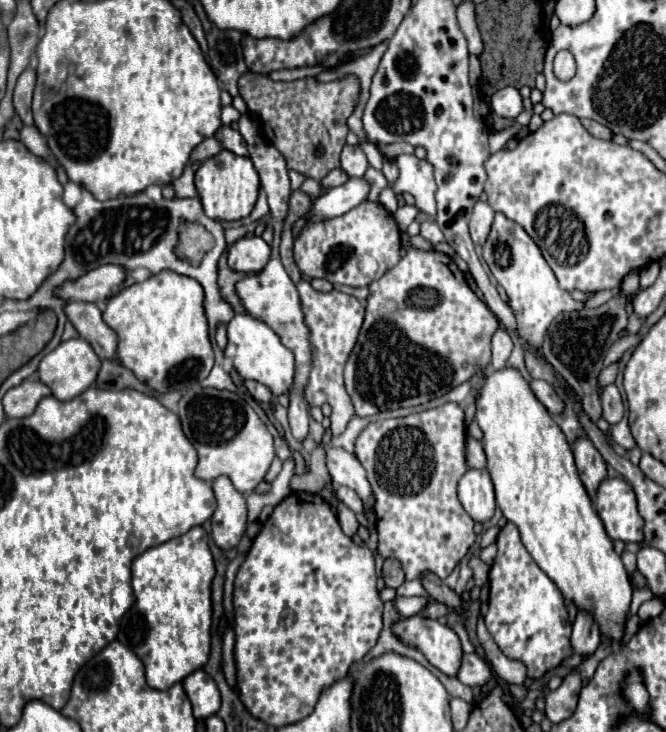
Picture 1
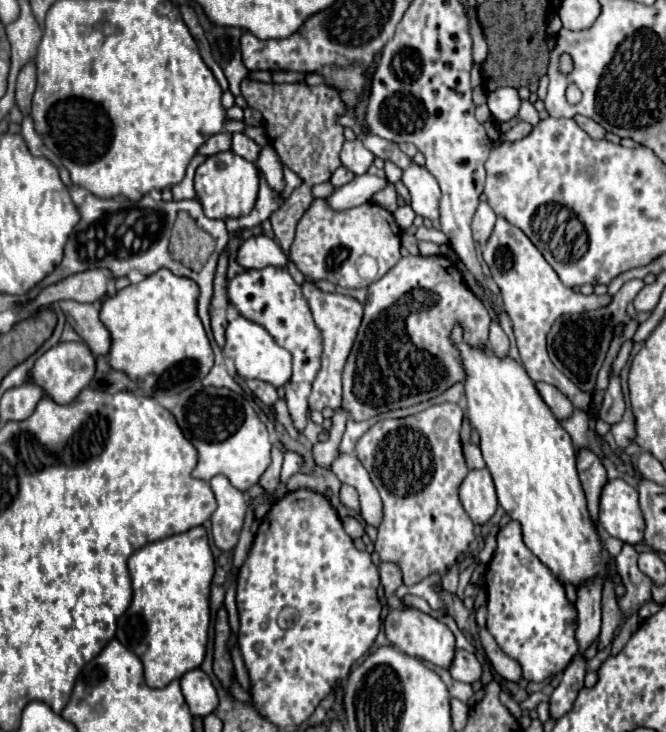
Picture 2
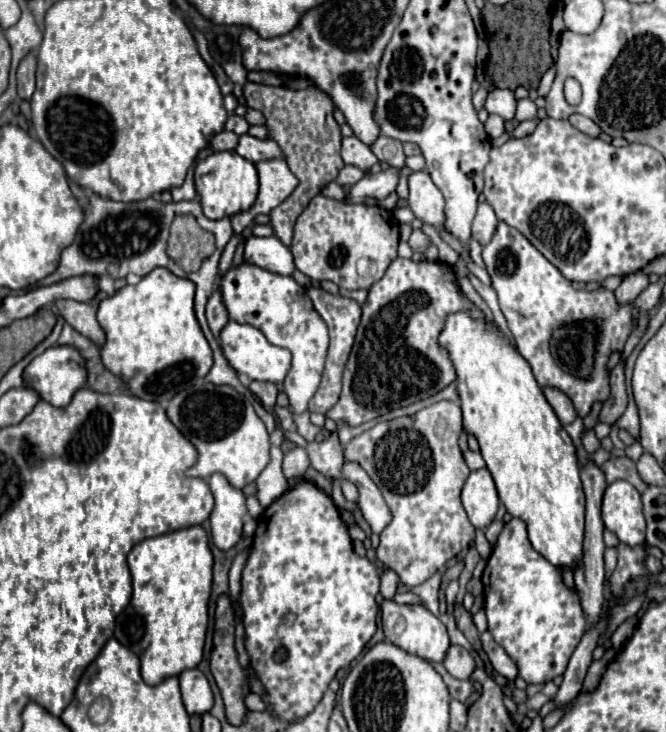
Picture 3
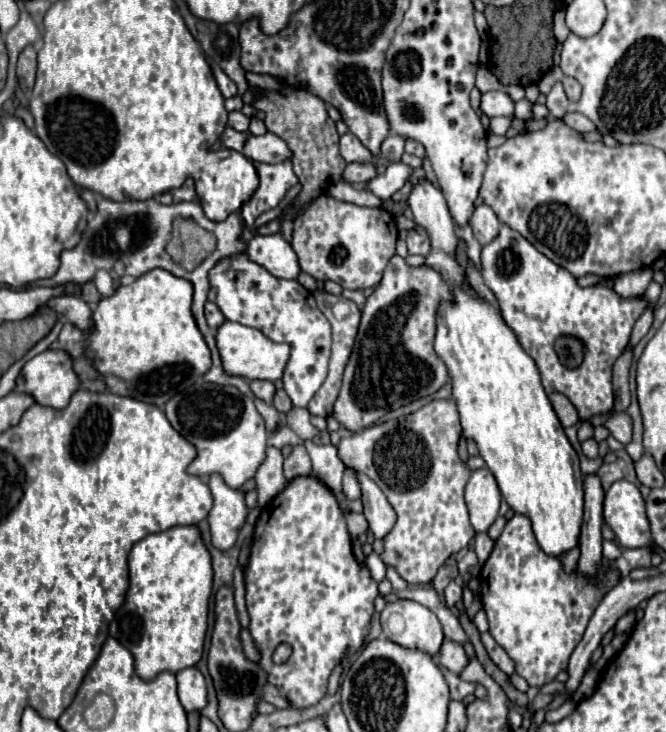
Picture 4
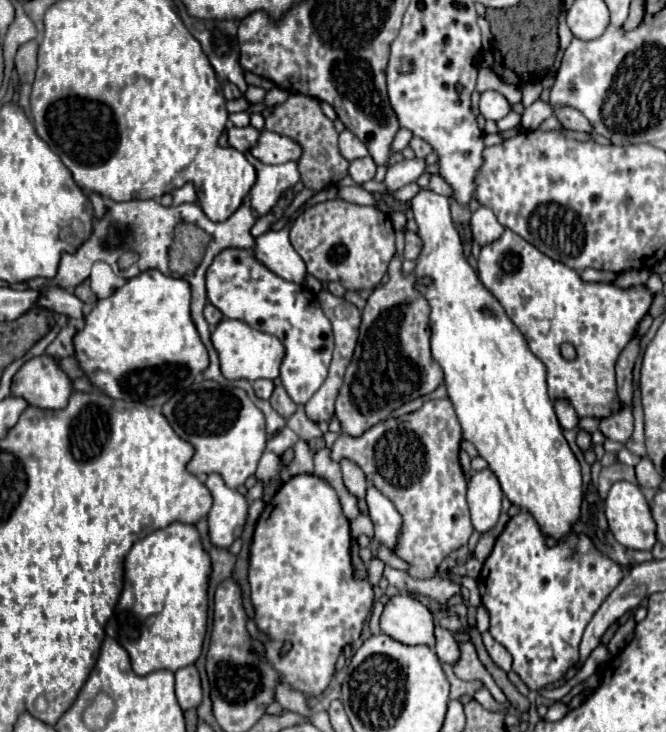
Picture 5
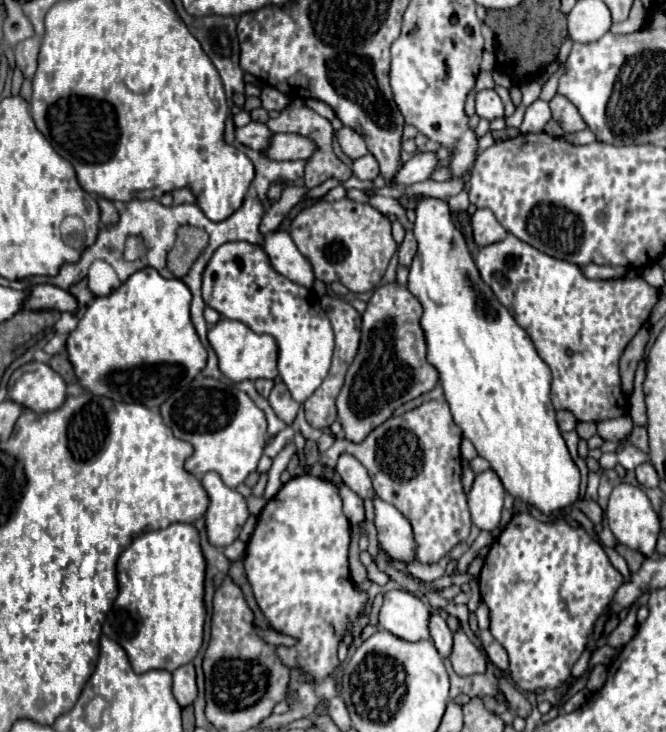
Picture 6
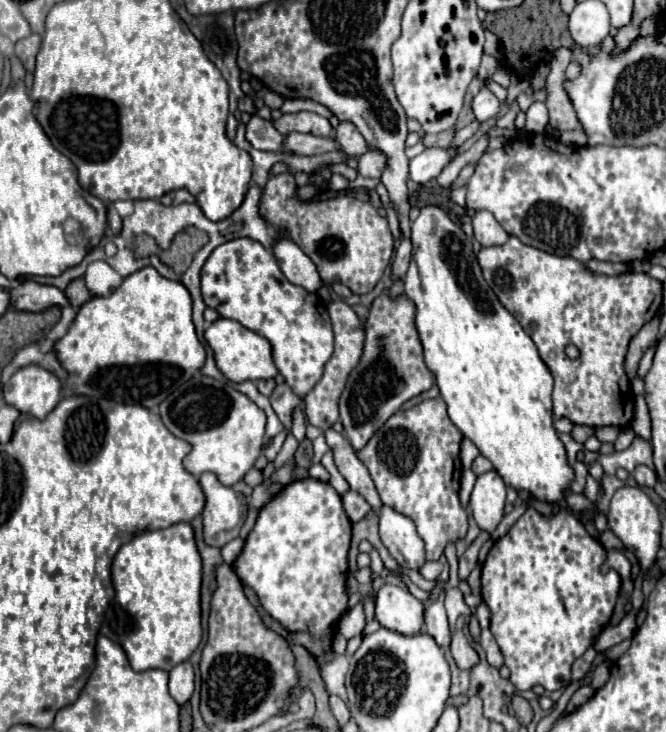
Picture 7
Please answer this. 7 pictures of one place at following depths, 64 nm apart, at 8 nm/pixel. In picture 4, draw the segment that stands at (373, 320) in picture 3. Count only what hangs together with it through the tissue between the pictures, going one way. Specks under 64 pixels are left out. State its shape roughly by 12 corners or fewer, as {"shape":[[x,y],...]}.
{"shape":[[398,254],[332,416],[350,432],[440,390],[442,276]]}

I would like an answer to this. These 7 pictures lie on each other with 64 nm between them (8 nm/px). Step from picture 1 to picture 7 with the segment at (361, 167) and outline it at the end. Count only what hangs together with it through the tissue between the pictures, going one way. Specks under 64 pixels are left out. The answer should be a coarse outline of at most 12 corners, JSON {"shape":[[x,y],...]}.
{"shape":[[340,122],[336,140],[350,156],[368,150],[366,140],[352,122]]}

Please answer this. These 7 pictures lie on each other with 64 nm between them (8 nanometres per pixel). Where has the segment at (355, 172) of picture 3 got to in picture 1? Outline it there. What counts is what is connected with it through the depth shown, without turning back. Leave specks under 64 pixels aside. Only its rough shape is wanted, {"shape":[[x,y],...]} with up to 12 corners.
{"shape":[[336,168],[322,180],[324,188],[344,184],[348,180],[342,168]]}

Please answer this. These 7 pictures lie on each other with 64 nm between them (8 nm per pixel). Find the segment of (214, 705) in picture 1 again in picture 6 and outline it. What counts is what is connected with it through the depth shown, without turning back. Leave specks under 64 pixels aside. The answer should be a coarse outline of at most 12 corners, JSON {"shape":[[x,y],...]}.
{"shape":[[192,662],[172,672],[172,694],[180,706],[196,698]]}

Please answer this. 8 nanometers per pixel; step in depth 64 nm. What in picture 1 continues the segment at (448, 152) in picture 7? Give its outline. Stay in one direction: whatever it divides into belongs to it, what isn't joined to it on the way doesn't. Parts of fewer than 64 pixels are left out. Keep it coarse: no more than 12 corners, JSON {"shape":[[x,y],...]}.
{"shape":[[350,178],[316,198],[306,216],[342,216],[368,198],[370,182]]}

